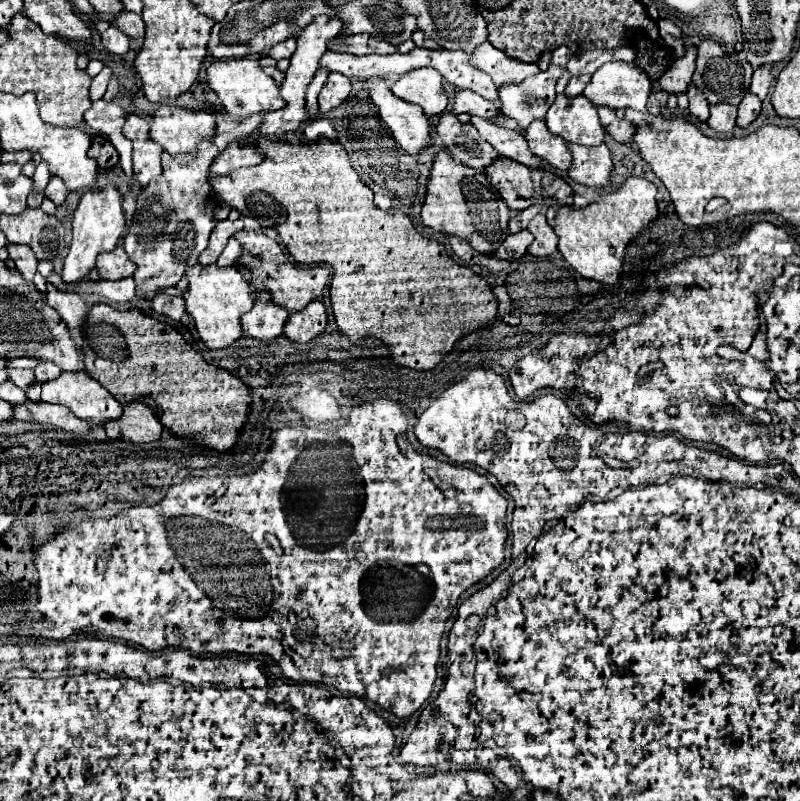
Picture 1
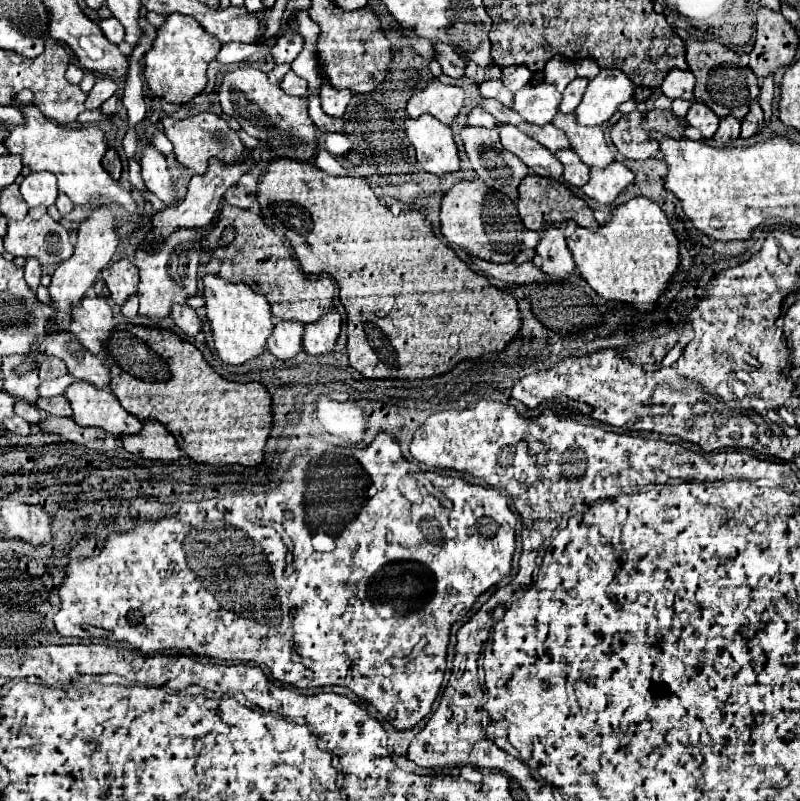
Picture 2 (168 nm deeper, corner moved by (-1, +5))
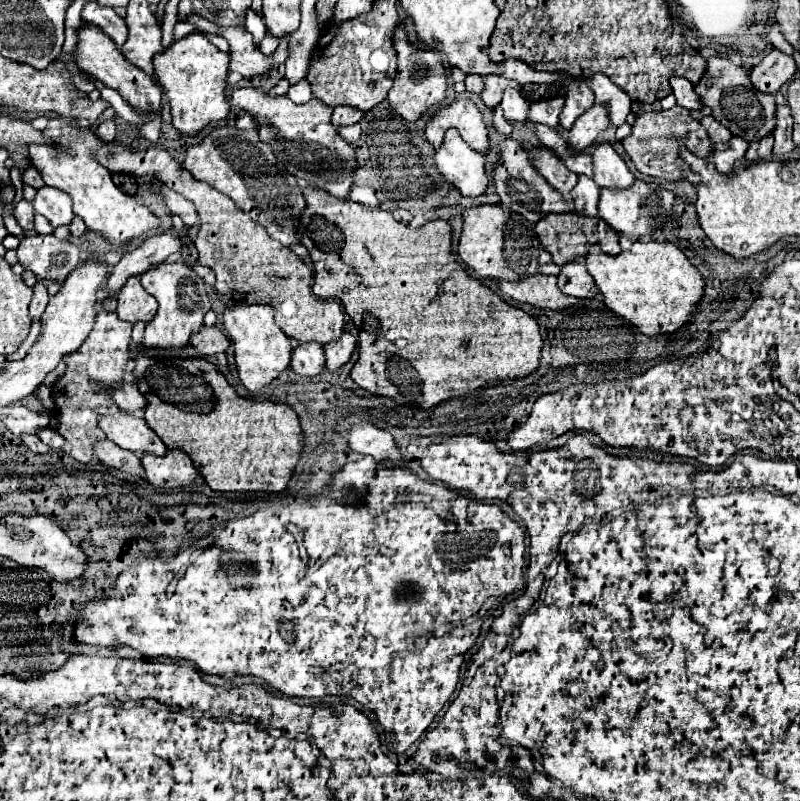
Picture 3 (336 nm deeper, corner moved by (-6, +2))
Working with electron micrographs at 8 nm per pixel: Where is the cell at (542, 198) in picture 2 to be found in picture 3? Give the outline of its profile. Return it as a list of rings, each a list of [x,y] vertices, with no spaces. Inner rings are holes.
[[[566,213],[566,215],[546,215],[536,223],[536,235],[542,243],[542,247],[552,253],[552,261],[558,265],[564,265],[568,261],[574,261],[576,257],[582,257],[588,253],[588,247],[598,243],[602,245],[604,253],[610,255],[618,255],[620,253],[620,245],[618,245],[618,233],[612,231],[612,227],[606,227],[606,223],[602,223],[600,217],[586,217],[586,215],[578,215],[578,213]]]

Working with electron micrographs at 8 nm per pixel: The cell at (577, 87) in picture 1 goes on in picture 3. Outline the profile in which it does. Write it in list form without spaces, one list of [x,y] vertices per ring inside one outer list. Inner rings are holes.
[[[576,81],[568,87],[566,93],[566,105],[560,113],[560,125],[564,129],[570,129],[576,121],[578,115],[582,115],[584,111],[588,111],[594,105],[594,93],[592,89],[584,83],[584,81]]]

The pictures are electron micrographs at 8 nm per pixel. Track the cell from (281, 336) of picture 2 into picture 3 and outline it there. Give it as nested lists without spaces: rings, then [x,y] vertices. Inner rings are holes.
[[[298,343],[290,357],[290,367],[304,377],[318,375],[324,369],[324,351],[318,343]]]

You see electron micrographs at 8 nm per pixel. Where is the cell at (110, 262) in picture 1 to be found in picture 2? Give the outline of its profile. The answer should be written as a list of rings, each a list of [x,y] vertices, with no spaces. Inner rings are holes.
[[[123,258],[111,266],[107,266],[103,272],[101,272],[109,292],[111,292],[111,300],[117,304],[117,306],[123,306],[127,302],[129,296],[137,294],[137,286],[139,286],[139,272],[137,272],[137,266]]]

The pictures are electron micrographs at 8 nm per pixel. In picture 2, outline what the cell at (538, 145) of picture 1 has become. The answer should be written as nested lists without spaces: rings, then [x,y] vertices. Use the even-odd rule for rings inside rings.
[[[555,152],[555,156],[565,166],[565,172],[563,172],[565,184],[581,188],[589,182],[589,166],[585,166],[575,152]]]

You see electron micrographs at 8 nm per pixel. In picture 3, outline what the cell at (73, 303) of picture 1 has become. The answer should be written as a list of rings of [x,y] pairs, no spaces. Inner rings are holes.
[[[108,311],[98,313],[96,325],[86,337],[86,341],[80,345],[80,349],[64,357],[64,363],[66,363],[64,377],[52,385],[56,411],[62,417],[58,425],[58,433],[66,439],[66,451],[80,463],[96,461],[96,457],[92,455],[92,443],[106,439],[104,431],[98,427],[96,417],[106,415],[108,411],[118,411],[118,407],[108,395],[102,395],[90,387],[90,381],[94,379],[104,385],[114,385],[122,381],[122,373],[132,357],[130,333],[132,333],[132,323],[118,319],[116,313],[108,313]]]

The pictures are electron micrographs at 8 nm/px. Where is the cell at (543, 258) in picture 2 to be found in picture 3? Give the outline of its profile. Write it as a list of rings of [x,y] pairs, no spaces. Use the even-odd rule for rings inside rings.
[[[582,261],[562,265],[562,271],[558,275],[558,287],[566,295],[574,297],[594,297],[598,293],[598,287],[594,285],[594,279],[588,275]]]

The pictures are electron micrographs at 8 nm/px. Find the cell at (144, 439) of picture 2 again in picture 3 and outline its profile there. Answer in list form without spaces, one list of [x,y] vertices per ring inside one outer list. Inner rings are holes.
[[[168,449],[166,455],[162,457],[142,455],[142,467],[146,471],[146,479],[154,487],[164,487],[164,489],[190,485],[198,475],[188,455],[180,449]]]

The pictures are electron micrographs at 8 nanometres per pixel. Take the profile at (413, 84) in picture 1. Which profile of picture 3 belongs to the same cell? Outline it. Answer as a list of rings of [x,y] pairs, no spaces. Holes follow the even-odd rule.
[[[456,99],[446,107],[438,107],[436,113],[428,119],[424,127],[424,135],[432,145],[438,147],[448,127],[456,127],[462,139],[478,153],[486,153],[490,149],[488,131],[482,121],[482,115],[470,99]]]

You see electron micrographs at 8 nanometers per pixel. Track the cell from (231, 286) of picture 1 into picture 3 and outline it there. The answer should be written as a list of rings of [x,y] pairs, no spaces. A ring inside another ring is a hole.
[[[234,303],[224,311],[224,331],[234,347],[236,369],[242,385],[256,393],[272,379],[278,377],[280,371],[290,367],[290,353],[294,349],[294,339],[290,339],[274,321],[274,307],[270,305],[248,305]]]

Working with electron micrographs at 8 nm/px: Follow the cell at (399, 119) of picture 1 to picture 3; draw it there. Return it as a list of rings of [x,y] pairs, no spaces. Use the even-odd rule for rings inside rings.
[[[448,129],[442,145],[434,149],[434,165],[466,197],[478,197],[488,187],[484,157],[468,147],[454,129]]]

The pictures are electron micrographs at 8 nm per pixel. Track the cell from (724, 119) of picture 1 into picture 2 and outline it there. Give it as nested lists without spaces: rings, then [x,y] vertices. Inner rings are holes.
[[[727,116],[725,120],[721,120],[717,134],[713,136],[713,144],[717,146],[727,146],[731,140],[739,138],[739,130],[741,130],[741,122],[733,120],[731,116]]]

